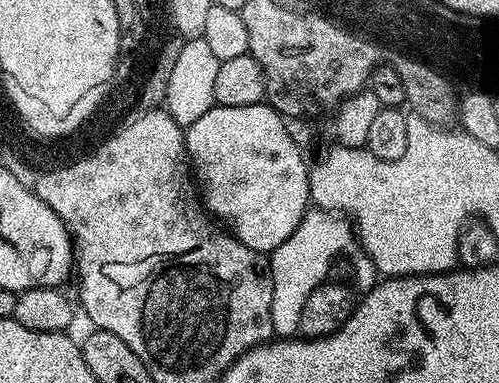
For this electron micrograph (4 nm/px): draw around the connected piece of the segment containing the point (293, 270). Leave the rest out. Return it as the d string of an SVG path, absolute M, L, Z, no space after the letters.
M310 207L300 219L296 231L292 231L292 235L288 235L288 239L284 239L284 243L280 243L280 247L269 254L272 327L279 338L290 339L298 333L304 302L308 300L308 295L312 295L312 291L316 291L316 287L329 278L329 269L338 258L338 249L349 247L351 231L351 222L345 216Z

